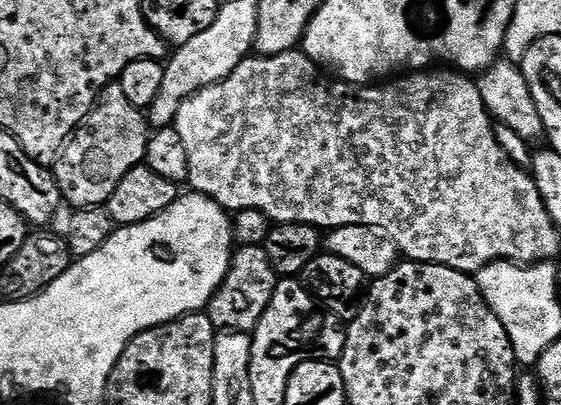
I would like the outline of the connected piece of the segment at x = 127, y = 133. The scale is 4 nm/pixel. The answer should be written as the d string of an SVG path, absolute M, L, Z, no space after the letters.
M120 82L109 84L53 163L51 171L57 180L62 201L66 205L73 204L74 209L108 205L111 194L115 194L115 186L119 186L133 168L144 165L150 135L151 125L146 113L131 106L131 101L123 95Z

